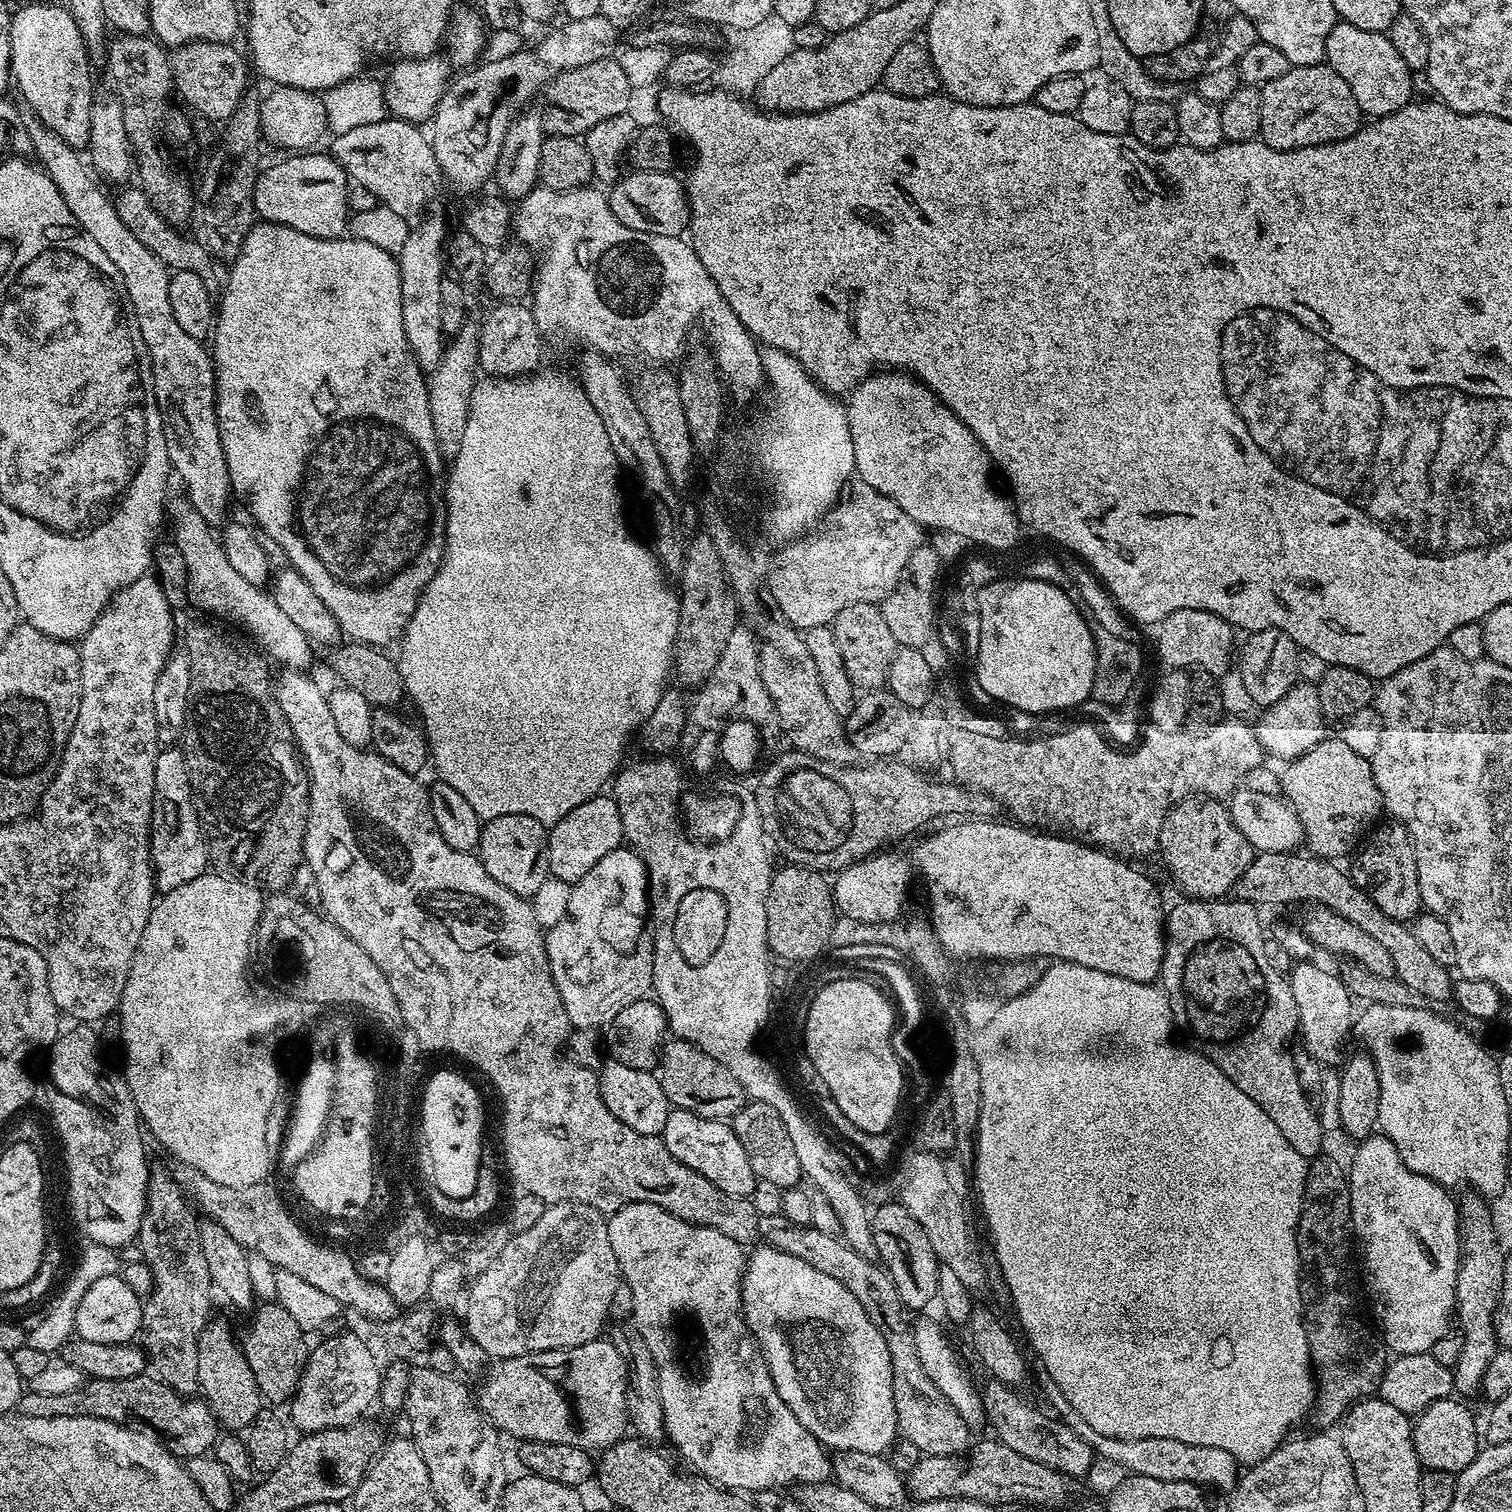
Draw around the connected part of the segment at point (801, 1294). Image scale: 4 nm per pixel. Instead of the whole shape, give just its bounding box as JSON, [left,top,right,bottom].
[740,1246,898,1456]

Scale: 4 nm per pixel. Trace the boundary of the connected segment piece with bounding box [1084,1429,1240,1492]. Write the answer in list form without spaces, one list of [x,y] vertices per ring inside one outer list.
[[[1087,1429],[1085,1440],[1100,1459],[1116,1464],[1131,1475],[1157,1478],[1158,1481],[1194,1482],[1201,1487],[1231,1491],[1240,1477],[1240,1466],[1232,1454],[1212,1446],[1194,1446],[1174,1438],[1114,1439]]]

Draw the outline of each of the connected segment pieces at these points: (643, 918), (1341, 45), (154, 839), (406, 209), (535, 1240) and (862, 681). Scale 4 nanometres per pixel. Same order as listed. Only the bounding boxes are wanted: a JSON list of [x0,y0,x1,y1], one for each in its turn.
[[544,846,655,1027],[1324,22,1414,117],[150,746,210,893],[330,118,442,218],[466,1202,622,1360],[830,602,898,690]]

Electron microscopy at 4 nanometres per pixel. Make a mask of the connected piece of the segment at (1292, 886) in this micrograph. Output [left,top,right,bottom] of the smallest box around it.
[1234,851,1454,1002]

